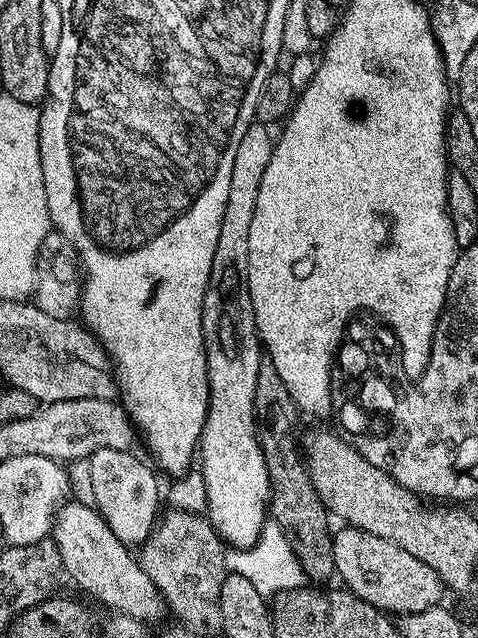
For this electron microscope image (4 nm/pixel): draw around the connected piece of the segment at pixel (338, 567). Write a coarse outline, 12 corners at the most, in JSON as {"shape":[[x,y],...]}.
{"shape":[[340,526],[341,585],[389,614],[446,596],[426,562],[378,534]]}

